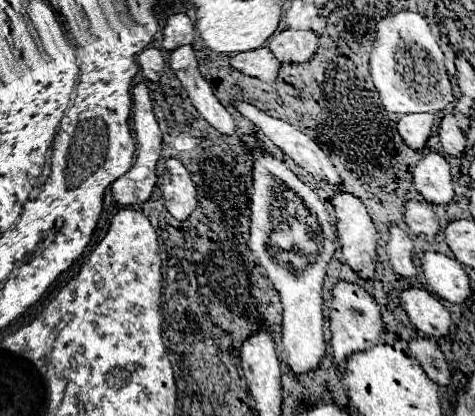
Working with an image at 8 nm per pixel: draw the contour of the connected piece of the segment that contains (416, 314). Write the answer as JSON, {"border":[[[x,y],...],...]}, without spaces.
{"border":[[[408,287],[400,293],[400,303],[410,317],[412,325],[430,337],[446,337],[452,325],[450,313],[446,307],[430,295],[426,289],[420,287]]]}

